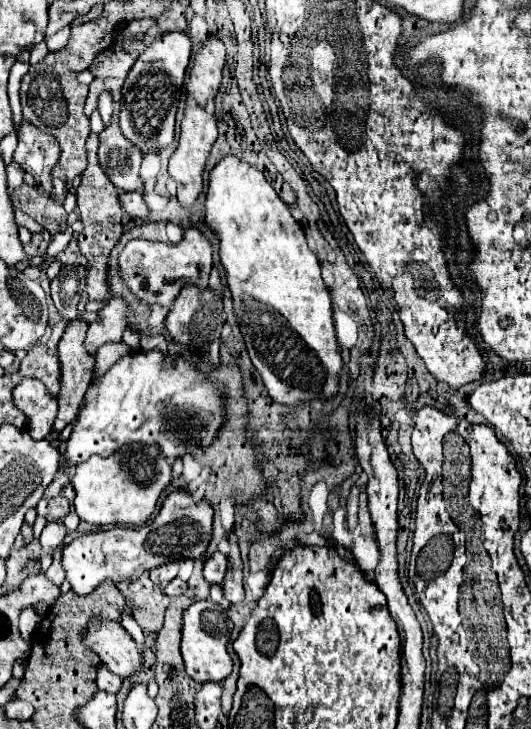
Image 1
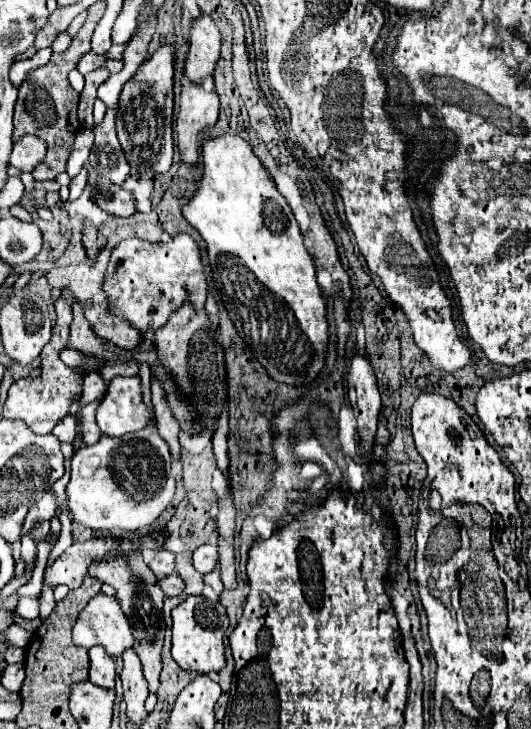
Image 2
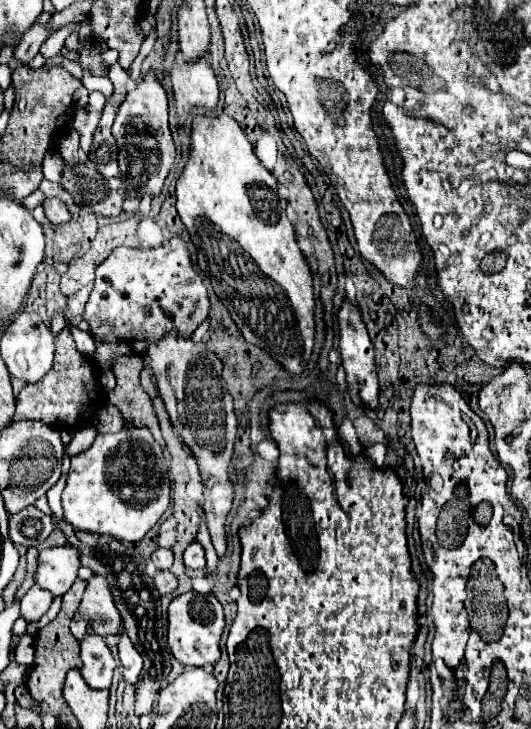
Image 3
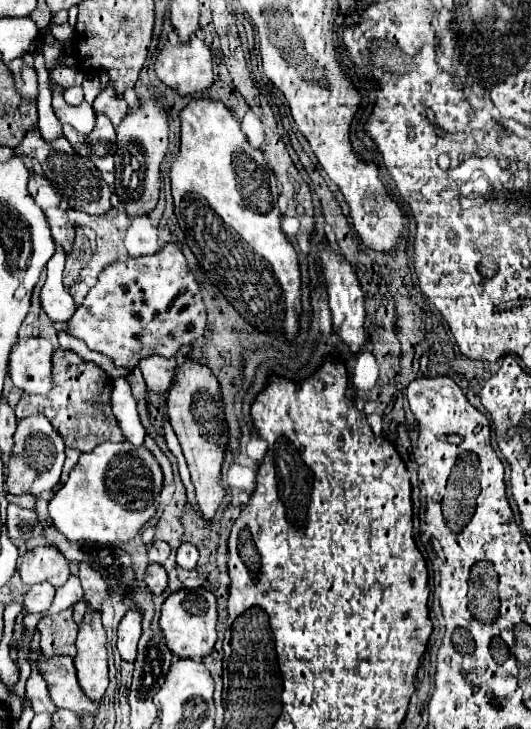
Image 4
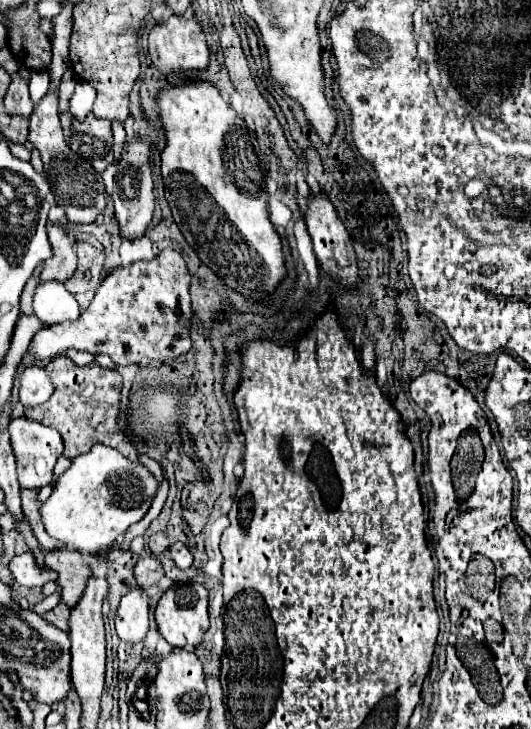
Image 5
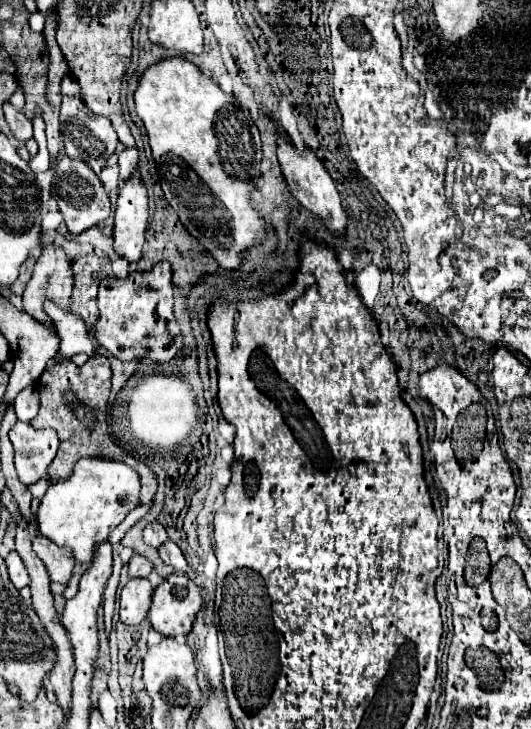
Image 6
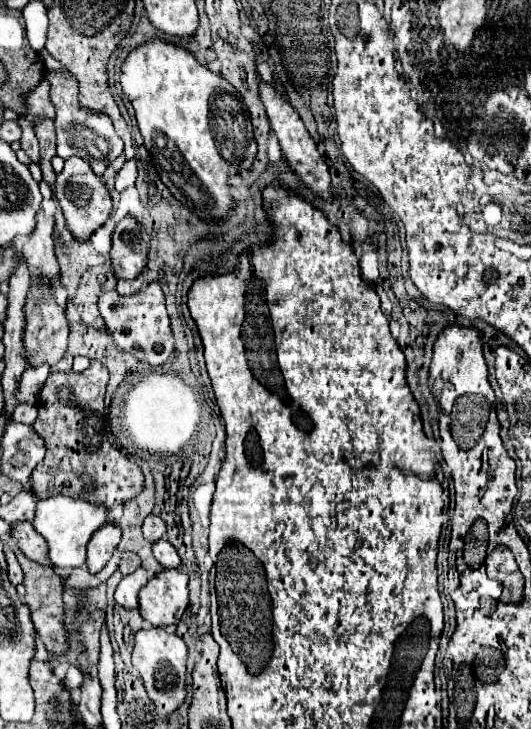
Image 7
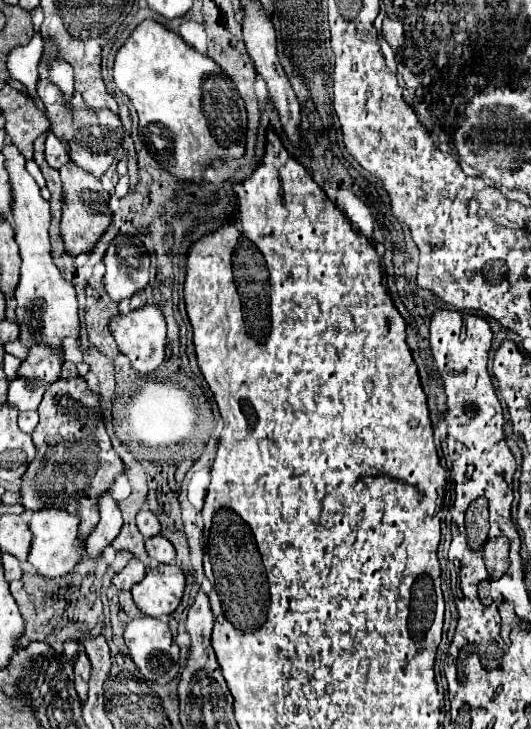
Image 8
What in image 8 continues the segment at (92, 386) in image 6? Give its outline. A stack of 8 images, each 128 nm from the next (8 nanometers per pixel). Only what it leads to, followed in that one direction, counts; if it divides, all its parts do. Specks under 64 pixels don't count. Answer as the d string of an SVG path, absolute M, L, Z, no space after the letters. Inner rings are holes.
M82 376L60 378L46 388L38 414L40 422L32 432L36 458L22 476L22 506L26 510L60 506L80 514L80 534L86 538L100 518L98 500L110 490L114 480L126 472L104 428L100 396L88 388Z

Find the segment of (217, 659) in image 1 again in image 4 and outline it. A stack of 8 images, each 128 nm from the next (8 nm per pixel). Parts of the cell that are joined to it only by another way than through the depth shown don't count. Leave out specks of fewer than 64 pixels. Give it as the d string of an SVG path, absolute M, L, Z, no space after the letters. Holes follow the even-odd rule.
M178 590L176 594L170 594L162 606L160 628L166 636L166 644L170 652L178 658L204 658L212 654L214 644L218 640L216 622L218 622L216 596L206 590L198 590L198 592Z

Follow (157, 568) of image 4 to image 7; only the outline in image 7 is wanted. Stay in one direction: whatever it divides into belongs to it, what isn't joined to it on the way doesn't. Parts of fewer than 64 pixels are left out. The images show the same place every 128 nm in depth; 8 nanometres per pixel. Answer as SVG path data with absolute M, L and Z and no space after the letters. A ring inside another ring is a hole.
M122 552L122 562L120 562L120 572L132 574L136 568L140 568L140 558L134 552Z

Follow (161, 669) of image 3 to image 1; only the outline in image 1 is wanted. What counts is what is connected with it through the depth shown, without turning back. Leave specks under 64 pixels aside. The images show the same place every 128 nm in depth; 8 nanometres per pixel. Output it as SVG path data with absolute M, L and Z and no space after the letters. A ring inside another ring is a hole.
M142 574L136 582L120 582L118 590L126 596L134 620L142 626L146 636L160 630L170 598L148 578L148 574Z

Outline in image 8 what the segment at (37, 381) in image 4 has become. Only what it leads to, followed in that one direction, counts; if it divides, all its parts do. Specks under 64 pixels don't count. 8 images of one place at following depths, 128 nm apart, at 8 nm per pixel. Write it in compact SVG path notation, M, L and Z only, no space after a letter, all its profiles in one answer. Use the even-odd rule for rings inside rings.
M20 412L18 414L18 426L24 432L32 432L38 424L38 412Z

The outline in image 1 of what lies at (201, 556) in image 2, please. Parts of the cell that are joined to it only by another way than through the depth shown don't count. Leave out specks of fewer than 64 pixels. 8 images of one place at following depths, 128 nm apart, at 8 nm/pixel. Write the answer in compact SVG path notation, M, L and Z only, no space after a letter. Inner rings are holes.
M214 552L204 566L204 578L208 584L218 584L222 586L222 580L226 576L226 568L228 568L228 558L222 552Z

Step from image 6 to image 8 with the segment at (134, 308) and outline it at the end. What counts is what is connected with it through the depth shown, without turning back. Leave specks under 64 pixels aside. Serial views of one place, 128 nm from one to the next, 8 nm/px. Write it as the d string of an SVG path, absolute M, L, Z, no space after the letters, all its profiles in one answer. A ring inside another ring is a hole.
M144 304L142 308L128 314L112 316L110 332L118 344L118 350L130 358L138 372L152 372L162 364L166 352L166 322L158 304Z

